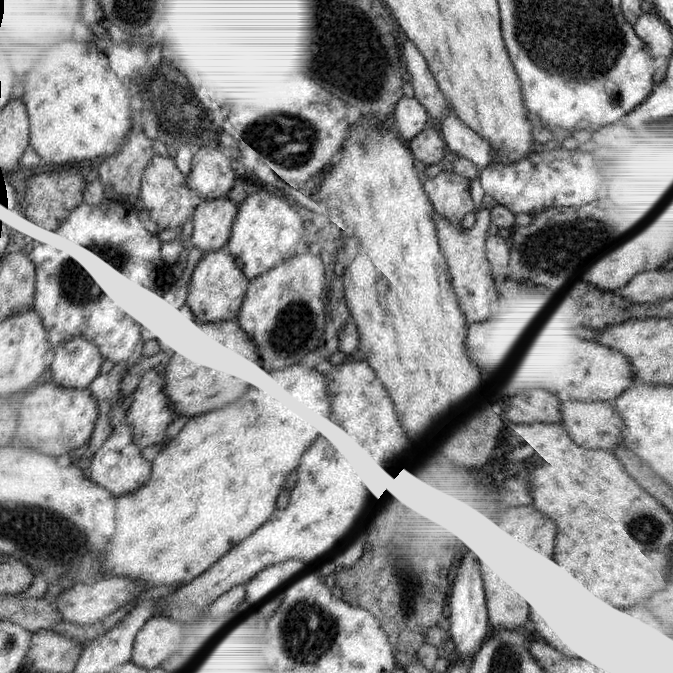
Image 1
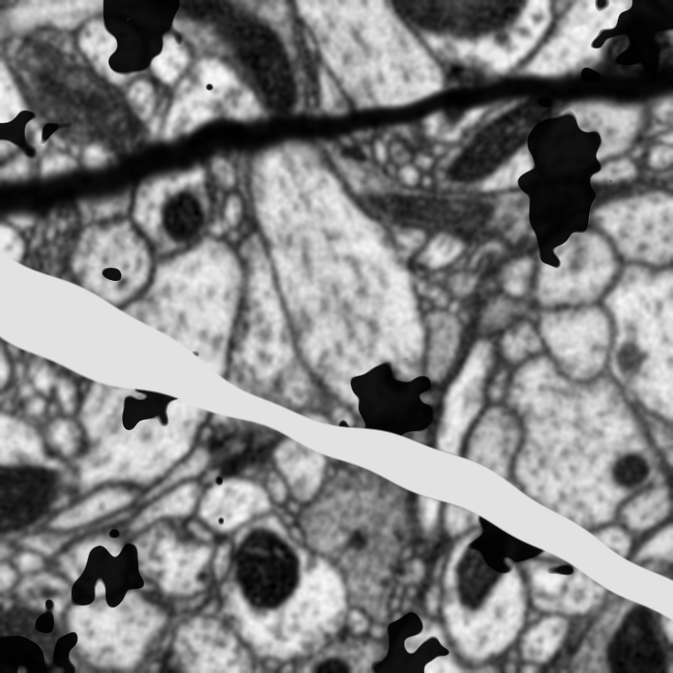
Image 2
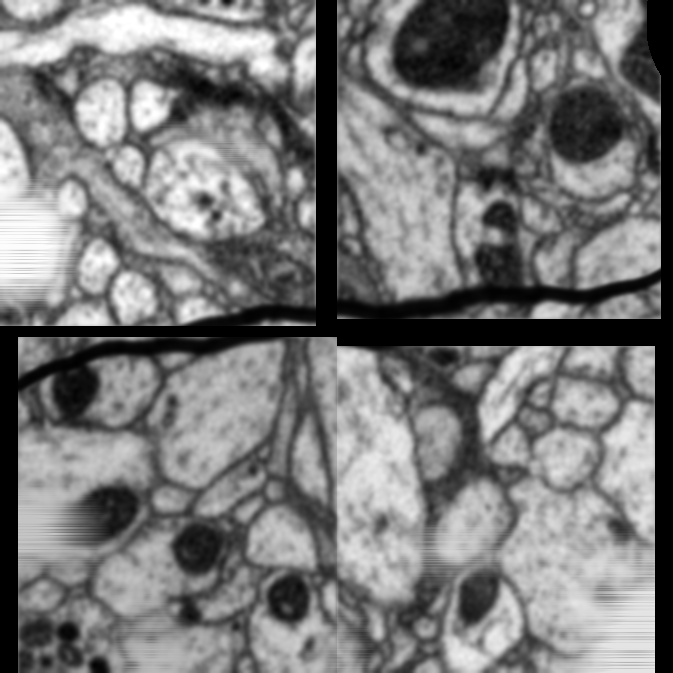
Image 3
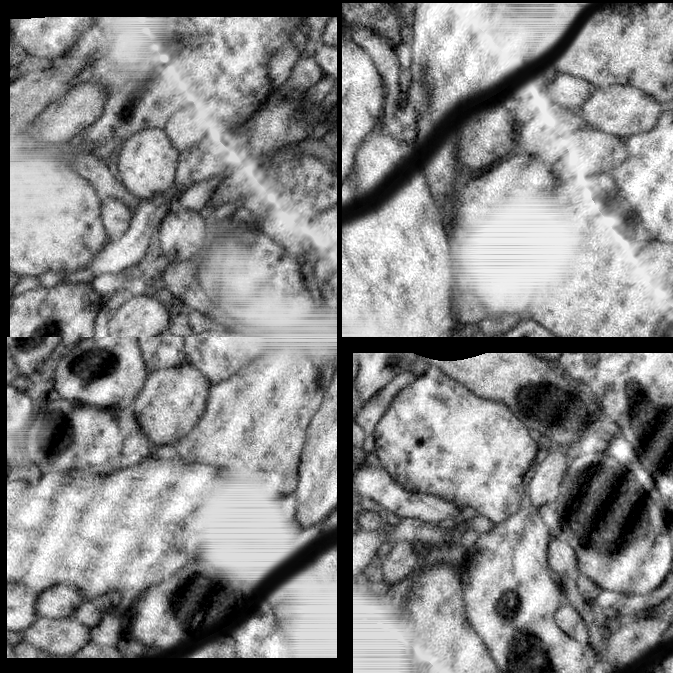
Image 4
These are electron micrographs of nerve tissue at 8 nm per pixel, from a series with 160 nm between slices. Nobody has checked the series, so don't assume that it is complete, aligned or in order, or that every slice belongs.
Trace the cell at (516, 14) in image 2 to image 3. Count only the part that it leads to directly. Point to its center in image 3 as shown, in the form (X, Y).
(444, 39)

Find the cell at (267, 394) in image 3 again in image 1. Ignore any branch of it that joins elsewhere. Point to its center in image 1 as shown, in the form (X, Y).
(216, 483)

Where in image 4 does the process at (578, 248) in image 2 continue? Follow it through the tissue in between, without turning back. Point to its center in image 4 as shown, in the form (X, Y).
(625, 111)

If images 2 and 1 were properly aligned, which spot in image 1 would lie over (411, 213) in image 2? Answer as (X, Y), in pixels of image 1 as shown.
(492, 287)

